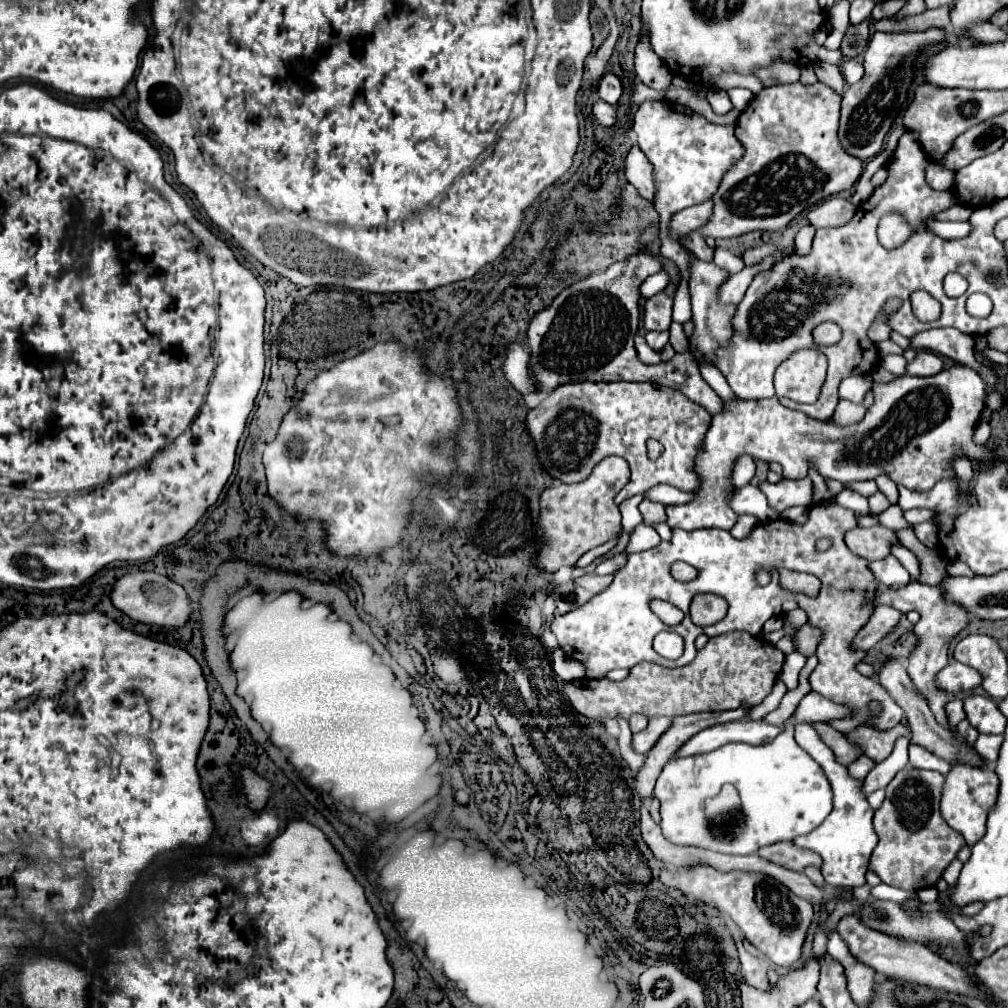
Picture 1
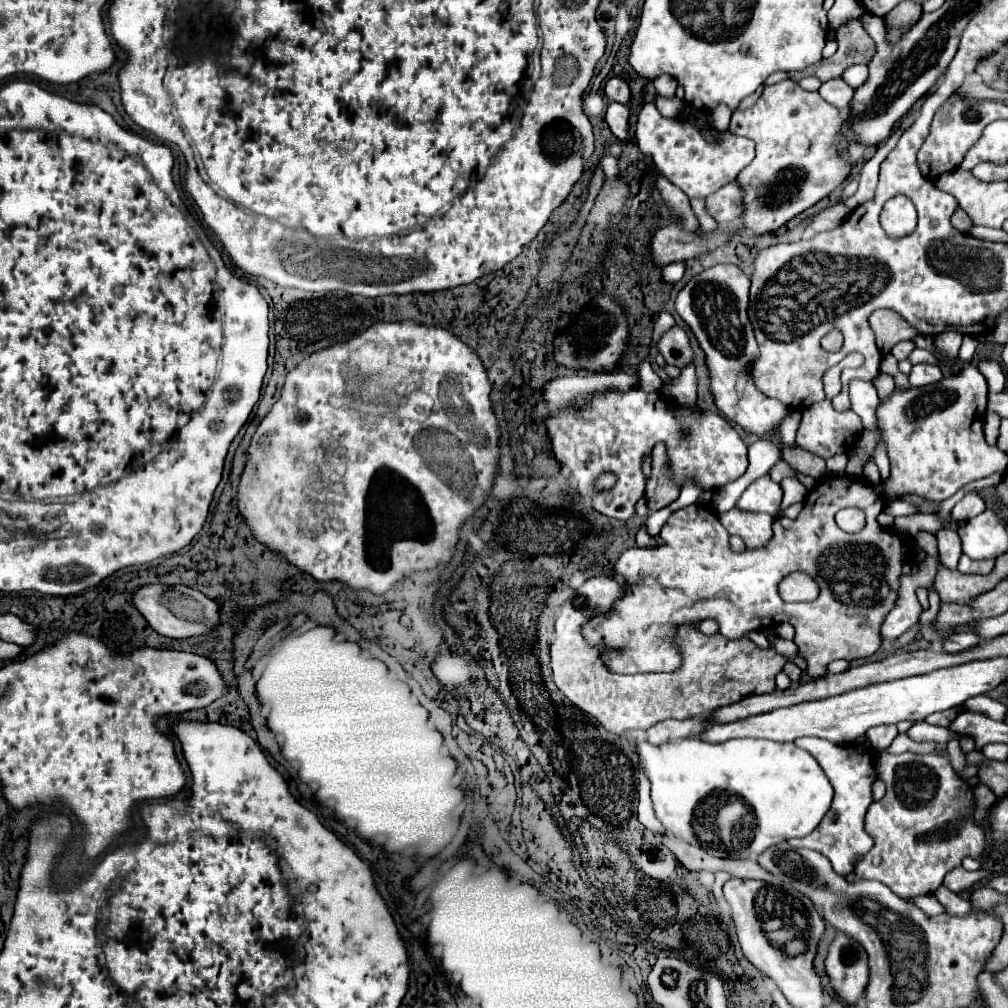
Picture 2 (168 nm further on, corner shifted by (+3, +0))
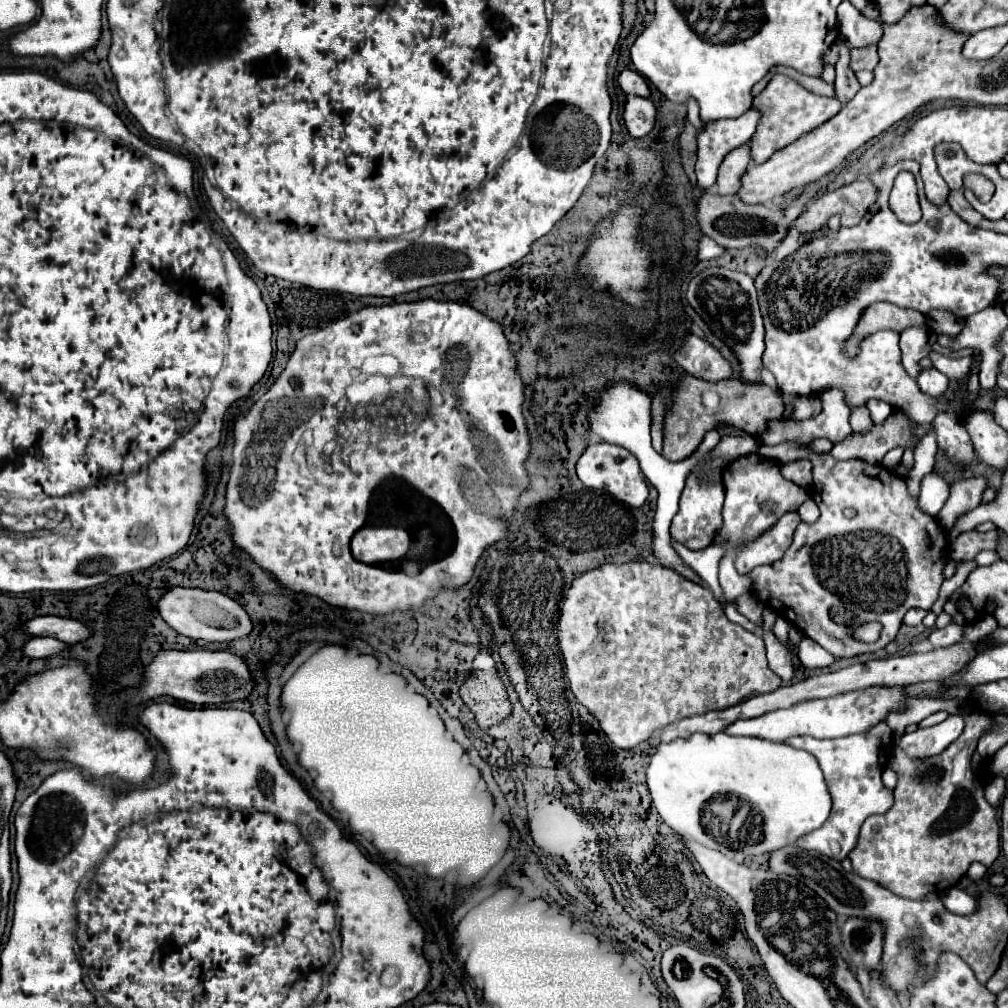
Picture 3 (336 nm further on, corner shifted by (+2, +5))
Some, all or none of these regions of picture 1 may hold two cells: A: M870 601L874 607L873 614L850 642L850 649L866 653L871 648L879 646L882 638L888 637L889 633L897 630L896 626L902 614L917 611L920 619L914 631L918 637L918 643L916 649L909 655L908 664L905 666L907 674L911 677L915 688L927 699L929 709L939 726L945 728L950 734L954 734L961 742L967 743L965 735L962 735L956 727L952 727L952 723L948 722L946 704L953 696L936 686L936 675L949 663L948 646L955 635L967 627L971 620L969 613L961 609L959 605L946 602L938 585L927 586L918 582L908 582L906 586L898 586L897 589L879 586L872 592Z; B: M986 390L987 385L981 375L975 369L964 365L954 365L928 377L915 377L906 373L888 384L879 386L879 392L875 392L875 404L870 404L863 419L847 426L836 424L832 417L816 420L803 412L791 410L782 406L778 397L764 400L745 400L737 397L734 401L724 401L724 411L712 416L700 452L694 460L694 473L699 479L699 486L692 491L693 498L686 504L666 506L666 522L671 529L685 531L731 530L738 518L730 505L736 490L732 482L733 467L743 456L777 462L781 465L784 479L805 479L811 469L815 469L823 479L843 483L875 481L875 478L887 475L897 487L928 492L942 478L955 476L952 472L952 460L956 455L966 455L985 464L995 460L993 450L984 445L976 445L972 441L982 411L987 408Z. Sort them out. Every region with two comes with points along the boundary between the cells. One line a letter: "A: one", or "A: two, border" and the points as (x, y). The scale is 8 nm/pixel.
A: two, border (874, 607), (882, 604), (889, 605), (902, 613)
B: one

